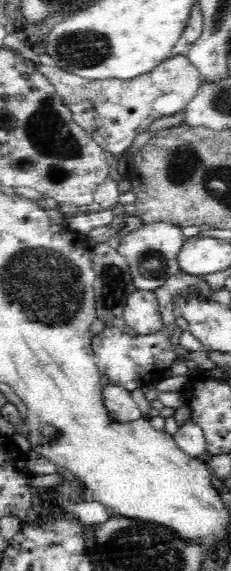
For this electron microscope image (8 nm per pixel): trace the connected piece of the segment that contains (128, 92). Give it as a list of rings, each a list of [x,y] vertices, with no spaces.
[[[176,54],[162,61],[149,73],[130,80],[87,80],[72,75],[63,68],[34,63],[37,71],[45,74],[47,81],[63,97],[63,103],[72,113],[72,119],[85,133],[115,157],[120,157],[141,133],[146,132],[155,119],[175,115],[187,107],[203,81],[200,71],[186,54]]]

